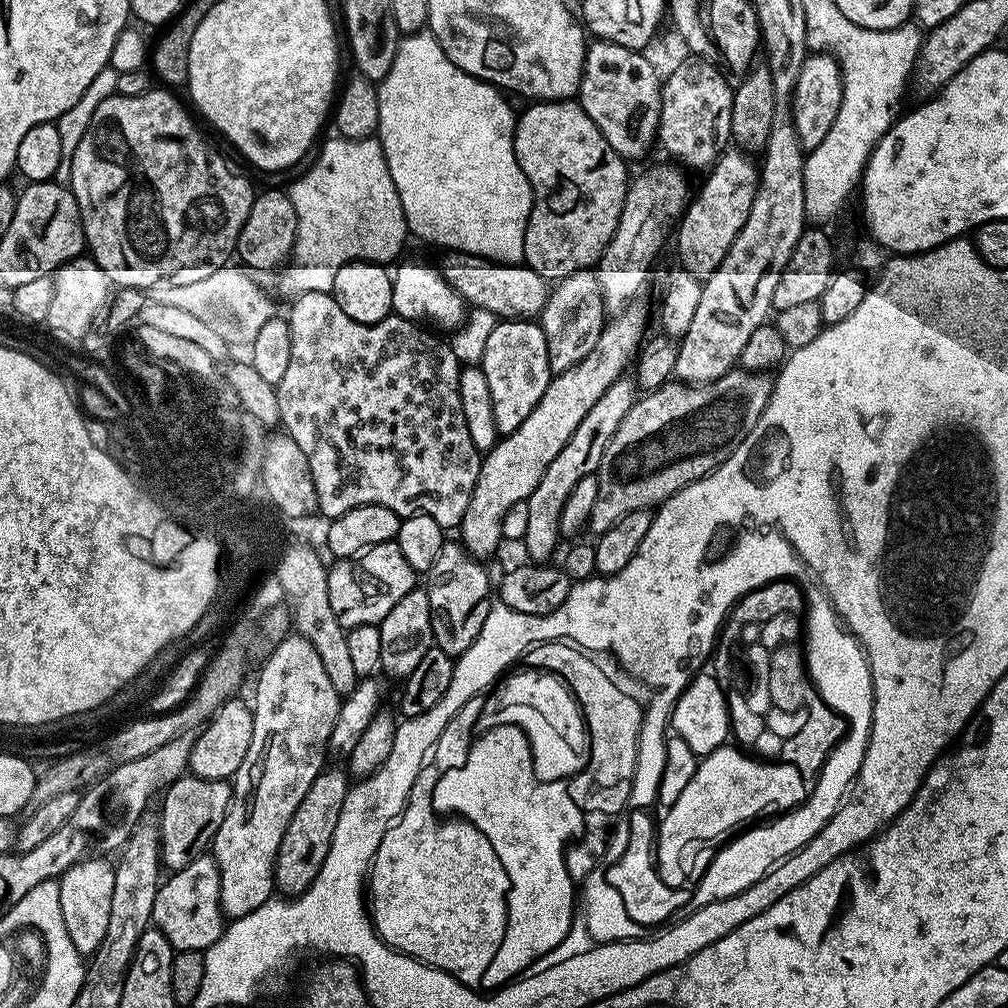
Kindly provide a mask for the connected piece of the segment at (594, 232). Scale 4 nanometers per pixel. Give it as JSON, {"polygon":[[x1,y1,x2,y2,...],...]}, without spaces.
{"polygon":[[575,99,542,100,529,103,529,105,524,113,522,111,519,113,516,121,516,133,514,134,514,150,518,158,518,166,522,166,522,174,526,174,526,178,532,187,532,209,526,226,523,263,527,267,533,268,543,280,559,282,566,279,570,274,583,272,599,265,600,256,606,250,610,238,614,238,614,230,618,226,618,218,622,214,622,202,626,202,626,194,630,183,629,165,610,146,610,142,606,142,606,138,602,138,602,130,598,130,598,126,594,126,594,122,590,122,586,110,582,110,582,106]]}

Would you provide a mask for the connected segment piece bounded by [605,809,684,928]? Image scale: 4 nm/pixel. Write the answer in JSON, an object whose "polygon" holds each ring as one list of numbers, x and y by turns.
{"polygon":[[633,809,629,814,626,842,616,860,605,869,605,876,611,888,620,894,627,914,654,928,663,925,679,907,683,907,684,890,674,887,658,874,659,861,654,857,656,826,648,816,650,814,645,809]]}

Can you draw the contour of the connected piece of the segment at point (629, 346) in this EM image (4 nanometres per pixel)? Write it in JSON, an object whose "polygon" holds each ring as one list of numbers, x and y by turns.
{"polygon":[[633,302,621,312,615,313,605,323,596,348,590,350,590,354,586,354,586,358,582,358,582,362,578,362,578,366,570,366,570,370,553,375,552,381,546,386,546,394,542,394,538,406,534,406,534,410,530,410,530,418,526,418,526,422,522,422,522,426,518,426,518,430,514,430,508,436,500,436,496,445,490,451,483,453,478,482,474,486,474,494,470,494,470,506,466,506,466,514,460,519,458,525,458,533,460,532,461,536,459,539,462,541,464,549,477,560,484,562,487,561,487,556,495,554,496,547,504,540,502,518,506,518,506,510,510,510,510,506,514,506,514,502,527,501,530,494,534,494,534,486,538,486,538,482,542,482,542,474,546,474,550,462,554,462,554,458,558,458,558,454,562,454,562,446,566,446,566,442,570,442,574,430,578,430,582,418,586,418,586,414,590,414,594,402,598,402,598,398,602,398,602,394,606,394,606,390,610,390,610,386,614,386,614,382,620,380,627,373,624,372,627,368,629,371,633,367,646,336,644,323,648,320,648,308,640,303]]}

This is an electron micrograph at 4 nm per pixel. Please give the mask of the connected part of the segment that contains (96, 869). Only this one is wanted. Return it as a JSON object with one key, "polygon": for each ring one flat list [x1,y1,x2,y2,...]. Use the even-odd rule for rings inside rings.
{"polygon":[[95,855,77,861,58,879,62,922,66,922,66,934,70,934,70,942,74,942,84,958,91,957,98,946,102,946,102,938,106,938,106,926,110,926,110,898,114,898,116,869,113,861,103,860,103,855]]}

